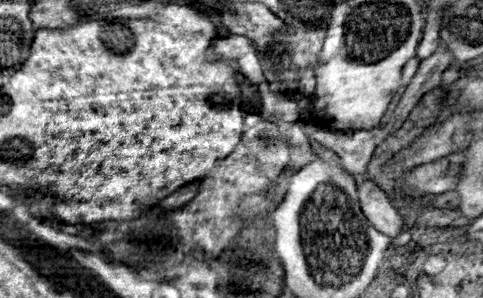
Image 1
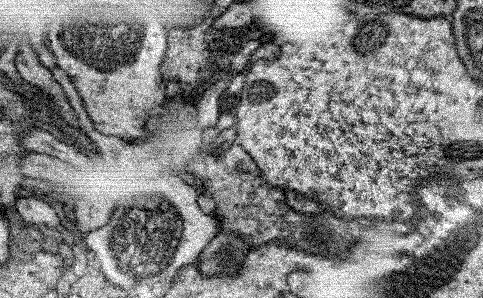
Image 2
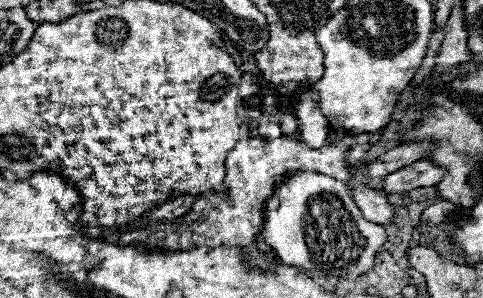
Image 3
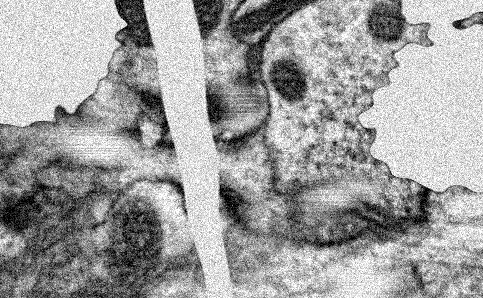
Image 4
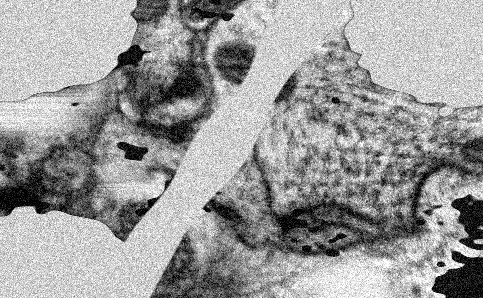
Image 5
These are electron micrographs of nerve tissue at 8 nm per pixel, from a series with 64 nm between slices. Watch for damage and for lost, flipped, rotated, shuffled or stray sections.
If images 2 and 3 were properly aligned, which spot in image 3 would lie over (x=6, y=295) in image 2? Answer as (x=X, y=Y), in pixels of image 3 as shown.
(x=474, y=284)

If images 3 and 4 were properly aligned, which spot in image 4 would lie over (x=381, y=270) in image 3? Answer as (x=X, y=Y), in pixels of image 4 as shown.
(x=81, y=278)

